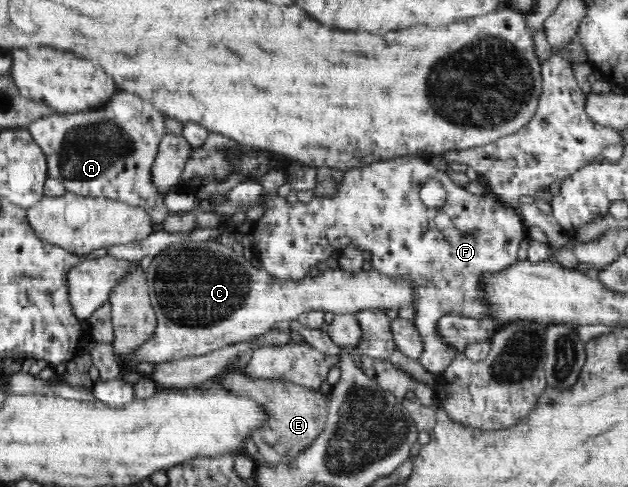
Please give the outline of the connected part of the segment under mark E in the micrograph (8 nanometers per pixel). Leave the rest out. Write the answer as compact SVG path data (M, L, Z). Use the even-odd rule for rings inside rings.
M234 367L234 372L222 373L221 385L227 391L249 396L265 408L269 418L265 419L265 425L260 430L253 431L252 443L267 463L287 463L294 459L300 451L310 447L326 427L329 398L320 391L282 380L246 377L238 367Z

